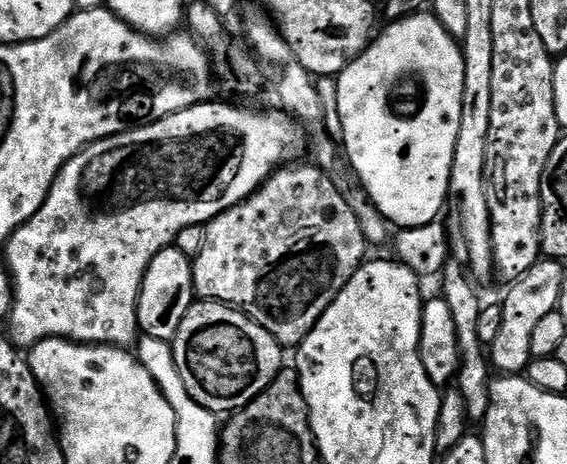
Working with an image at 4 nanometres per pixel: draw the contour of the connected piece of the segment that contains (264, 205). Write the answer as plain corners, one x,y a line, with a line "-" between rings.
288,164
276,170
244,202
223,214
218,214
213,221
206,223
205,244
198,256
193,259
193,284
195,293
200,299
208,302
223,302
226,306
234,306
235,309
242,310
248,318
252,318
254,322
261,324
261,328
268,330
284,348
298,347
299,343
305,340
305,336
309,336
309,332
317,324
317,320
321,320
325,308
329,308
329,304
333,304
333,300
339,295
341,288
345,288
345,284
349,284
349,280
359,271
359,267
363,265
368,257
367,253
369,253
367,241
361,232
361,224
357,224
357,216
353,216
353,208
349,208
349,204
345,204
345,196
341,196
341,192
337,192
331,177
314,164
303,165

